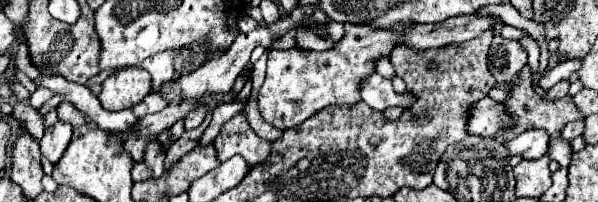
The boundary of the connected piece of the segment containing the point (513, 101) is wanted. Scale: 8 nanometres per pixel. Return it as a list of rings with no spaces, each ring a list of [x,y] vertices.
[[[529,66],[521,68],[521,72],[519,72],[519,76],[517,76],[513,88],[509,90],[509,96],[507,96],[507,100],[503,102],[503,106],[505,106],[505,112],[513,118],[513,124],[511,124],[509,130],[501,132],[501,134],[495,138],[497,142],[509,142],[509,140],[513,140],[515,136],[519,136],[521,132],[529,130],[529,128],[543,128],[543,130],[547,130],[549,134],[553,134],[553,132],[557,132],[557,130],[563,130],[565,124],[569,124],[569,122],[581,118],[581,112],[577,110],[575,102],[573,102],[569,96],[561,98],[561,104],[559,104],[557,100],[547,100],[547,98],[539,96],[539,94],[533,90],[533,72],[531,72]]]

